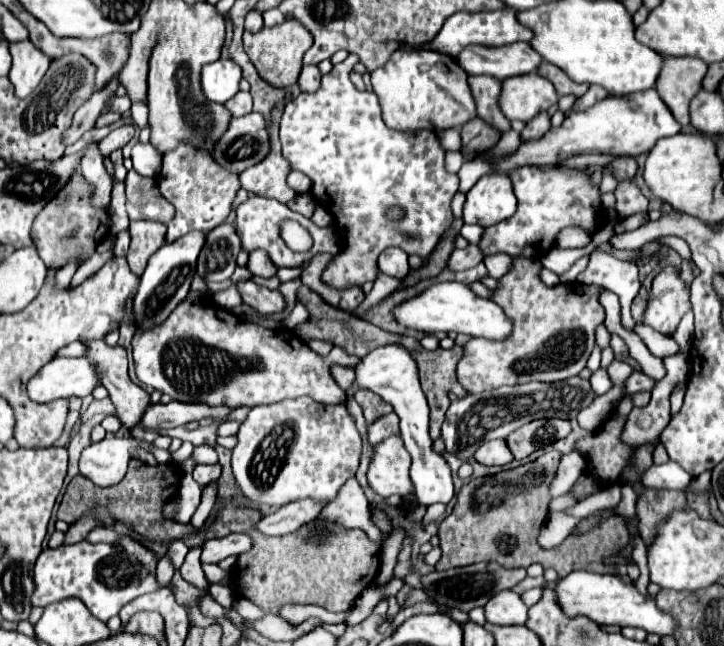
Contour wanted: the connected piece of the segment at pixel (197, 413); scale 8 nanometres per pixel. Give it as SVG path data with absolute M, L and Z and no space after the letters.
M169 402L169 404L153 404L143 416L141 424L151 430L167 430L175 426L183 426L187 422L199 421L204 417L217 418L227 416L229 408L225 406L207 406L207 404L185 404L185 402Z

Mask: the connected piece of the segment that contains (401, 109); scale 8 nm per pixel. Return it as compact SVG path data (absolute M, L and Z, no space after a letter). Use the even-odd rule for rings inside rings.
M415 50L415 52L393 52L389 62L383 68L377 68L371 72L371 84L373 92L379 96L383 120L389 128L395 130L447 130L447 128L461 128L465 122L477 116L475 102L467 84L467 72L459 66L459 62L451 56L443 54L443 66L441 66L441 54L435 50Z

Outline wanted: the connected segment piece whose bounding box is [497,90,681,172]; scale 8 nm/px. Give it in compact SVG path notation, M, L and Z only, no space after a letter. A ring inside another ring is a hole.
M647 90L629 96L611 96L603 102L591 106L585 112L571 112L559 128L551 128L541 140L525 142L519 150L497 162L497 170L505 172L515 166L531 164L557 164L557 160L577 156L577 154L645 154L659 138L675 136L681 126L671 116L669 108L661 102L657 90Z

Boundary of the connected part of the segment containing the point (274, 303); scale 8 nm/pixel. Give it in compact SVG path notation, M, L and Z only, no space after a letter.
M239 280L239 282L235 282L235 288L239 290L243 304L251 306L253 310L257 310L263 316L281 312L285 308L285 300L279 290L263 288L263 286L255 284L253 280Z

